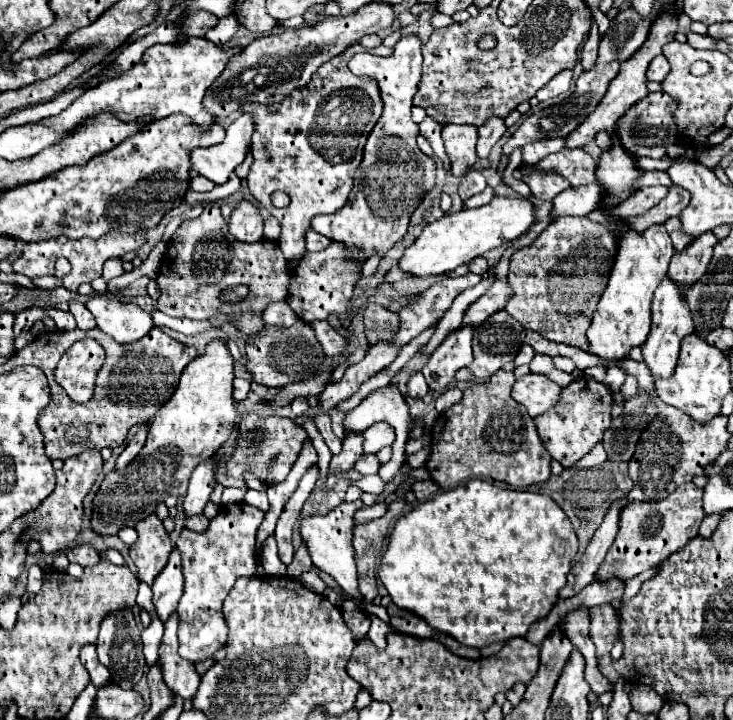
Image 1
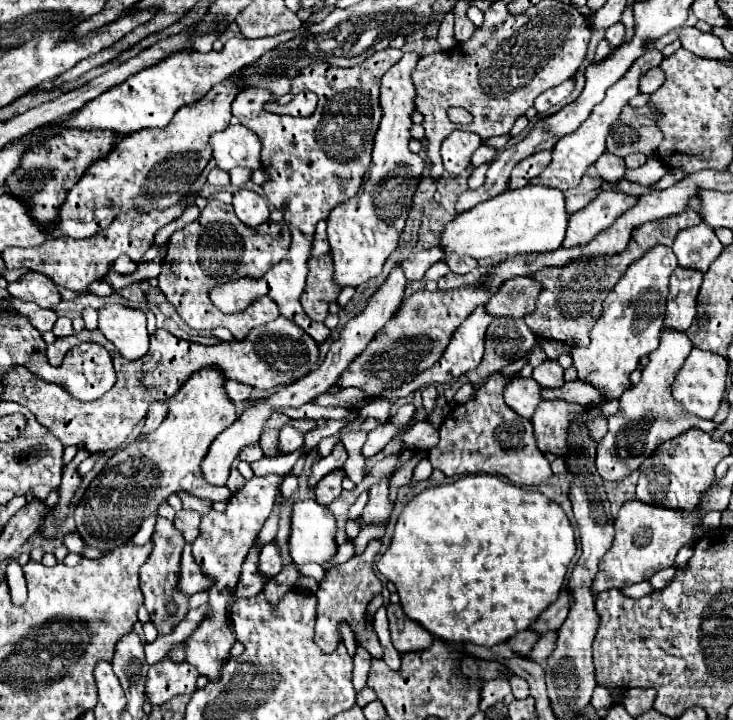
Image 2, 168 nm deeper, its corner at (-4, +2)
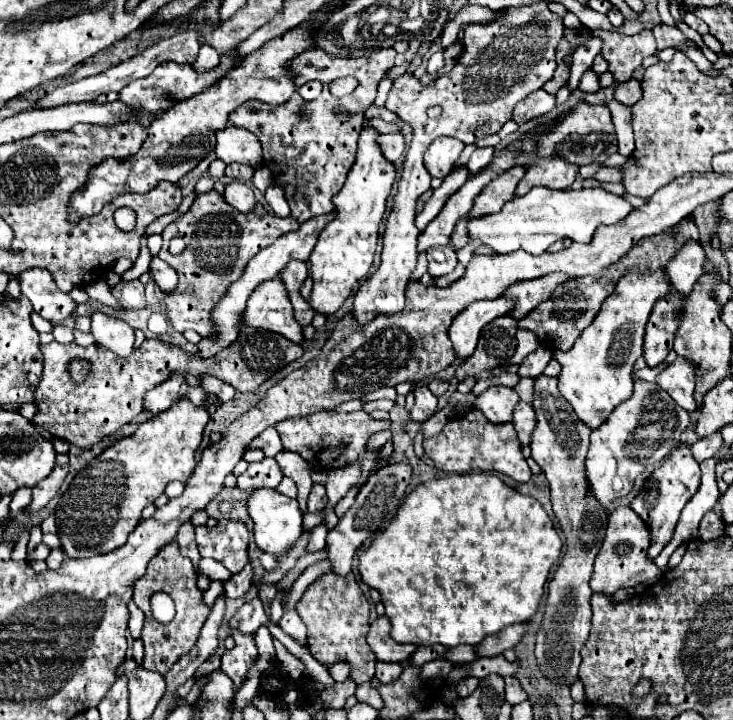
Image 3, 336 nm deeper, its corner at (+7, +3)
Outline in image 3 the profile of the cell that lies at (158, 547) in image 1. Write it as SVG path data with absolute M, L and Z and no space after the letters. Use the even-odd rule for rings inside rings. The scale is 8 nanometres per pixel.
M177 541L169 543L169 547L165 547L165 551L161 551L161 555L157 555L157 559L153 559L153 563L149 563L147 573L135 581L133 601L145 613L145 625L143 625L143 633L141 633L141 641L145 645L143 667L149 671L157 671L157 673L165 675L173 667L173 663L195 645L199 631L209 615L209 607L203 603L203 591L197 587L197 575L193 571L193 565L187 557L183 557L179 553ZM159 591L171 595L171 599L177 605L177 615L171 623L159 623L151 615L149 599L153 593L159 593Z

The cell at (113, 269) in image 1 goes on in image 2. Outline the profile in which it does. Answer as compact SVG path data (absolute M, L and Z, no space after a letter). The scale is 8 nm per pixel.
M118 256L112 264L112 270L118 272L118 274L132 274L136 270L136 262L132 262L128 256Z

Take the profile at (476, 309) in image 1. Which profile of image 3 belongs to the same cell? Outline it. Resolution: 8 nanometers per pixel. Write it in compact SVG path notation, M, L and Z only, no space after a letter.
M549 273L549 275L543 275L541 279L529 281L529 283L517 283L517 287L511 287L505 293L505 297L515 303L515 311L511 313L511 317L517 321L523 319L529 311L533 311L533 307L551 299L557 285L571 281L571 279L575 279L575 277L565 275L565 273Z

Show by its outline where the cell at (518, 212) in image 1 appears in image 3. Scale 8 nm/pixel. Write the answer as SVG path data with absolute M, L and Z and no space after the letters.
M533 187L527 195L515 197L505 203L499 213L469 221L469 237L471 241L481 241L483 245L489 245L497 253L511 253L523 249L531 255L541 255L547 251L549 245L559 239L591 243L597 227L613 225L625 219L631 211L631 203L601 187L579 191L549 191L543 187Z

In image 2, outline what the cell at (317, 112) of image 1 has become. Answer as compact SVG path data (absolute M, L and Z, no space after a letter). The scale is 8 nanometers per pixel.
M386 48L352 68L338 68L324 62L306 66L294 78L290 94L278 98L276 102L286 104L298 92L310 90L318 96L318 106L308 118L292 118L268 112L264 104L266 96L270 94L262 88L246 88L236 96L236 100L232 102L232 114L240 120L240 124L260 136L262 168L268 174L262 190L266 198L284 212L284 220L288 222L292 234L292 244L282 262L268 270L262 278L240 278L212 288L210 300L222 312L238 312L260 296L272 296L272 300L276 300L280 308L280 314L304 328L304 332L308 332L318 344L330 338L330 330L322 322L308 320L300 306L300 294L308 276L308 258L312 254L312 236L316 224L328 218L330 210L336 204L350 200L360 190L364 174L370 166L374 134L382 118L382 110L378 104L380 78L400 58L402 50Z

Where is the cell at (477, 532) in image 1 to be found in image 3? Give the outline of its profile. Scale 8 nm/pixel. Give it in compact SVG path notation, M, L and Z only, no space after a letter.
M491 473L448 474L441 479L433 479L433 481L417 485L407 495L407 499L403 501L403 505L399 507L397 515L387 525L387 529L383 533L379 533L371 541L371 545L359 555L359 573L361 573L361 581L365 585L379 591L381 603L385 605L385 615L391 621L391 637L397 643L413 643L413 645L423 645L423 647L429 647L435 643L441 643L445 647L457 647L463 643L477 645L477 643L481 643L483 637L499 633L507 625L523 623L529 617L533 617L533 613L537 611L539 601L543 597L543 585L547 581L549 569L559 559L561 545L563 543L561 543L557 531L553 529L549 515L545 513L545 509L541 507L541 503L537 499L517 493L515 489L507 487L497 475Z

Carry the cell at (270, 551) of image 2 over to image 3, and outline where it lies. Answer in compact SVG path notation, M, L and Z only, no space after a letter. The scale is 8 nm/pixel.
M247 563L245 571L233 575L229 581L225 581L225 585L223 585L225 597L239 599L251 589L251 585L253 585L253 569L251 569L251 563Z

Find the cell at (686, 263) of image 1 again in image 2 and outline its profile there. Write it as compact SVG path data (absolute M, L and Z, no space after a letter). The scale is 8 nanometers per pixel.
M676 268L670 276L670 294L666 302L666 322L664 326L676 330L688 330L696 316L696 296L702 284L700 270Z

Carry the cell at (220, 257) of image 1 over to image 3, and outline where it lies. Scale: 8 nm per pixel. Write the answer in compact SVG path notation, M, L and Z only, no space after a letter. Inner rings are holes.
M215 189L199 195L191 209L177 221L169 223L163 231L163 247L159 251L159 257L167 261L179 275L175 293L163 297L171 325L177 331L193 329L201 337L213 335L213 323L209 323L209 311L213 309L213 303L217 303L217 299L225 295L229 285L243 275L251 257L269 247L277 237L299 227L300 224L293 217L272 216L263 207L255 207L249 213L239 213ZM173 237L181 237L187 243L181 255L171 255L167 249Z

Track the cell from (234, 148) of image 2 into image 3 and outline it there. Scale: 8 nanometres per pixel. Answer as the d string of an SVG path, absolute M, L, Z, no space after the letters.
M233 125L217 133L215 153L227 165L229 163L247 163L247 165L257 167L263 163L259 139L251 131L237 129Z

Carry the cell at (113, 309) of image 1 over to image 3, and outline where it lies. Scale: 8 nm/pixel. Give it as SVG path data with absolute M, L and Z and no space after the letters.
M93 313L91 323L93 323L91 333L99 345L103 345L105 349L109 349L121 357L125 357L133 351L135 333L129 323L125 323L123 319L105 315L105 313Z

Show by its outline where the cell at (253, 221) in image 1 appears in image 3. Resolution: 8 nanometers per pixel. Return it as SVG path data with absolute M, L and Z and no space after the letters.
M231 181L231 183L227 183L223 197L225 197L225 201L231 207L239 209L241 213L253 211L253 207L257 203L255 201L255 195L253 195L253 189L249 185L245 185L243 181Z

